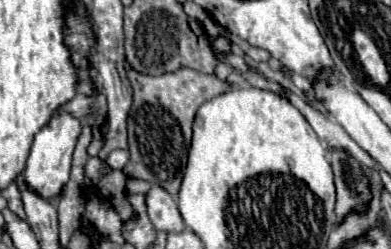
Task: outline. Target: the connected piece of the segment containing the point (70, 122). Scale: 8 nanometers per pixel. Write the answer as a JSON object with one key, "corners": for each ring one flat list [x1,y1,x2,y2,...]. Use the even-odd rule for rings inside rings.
{"corners":[[58,113,36,133,28,161,26,161,26,167,24,167,24,177,26,177,28,187,32,191,36,191,38,195,42,195,44,199,58,197,62,187,68,183,72,153,74,153,80,131,82,131,80,119,76,119,70,113]]}

